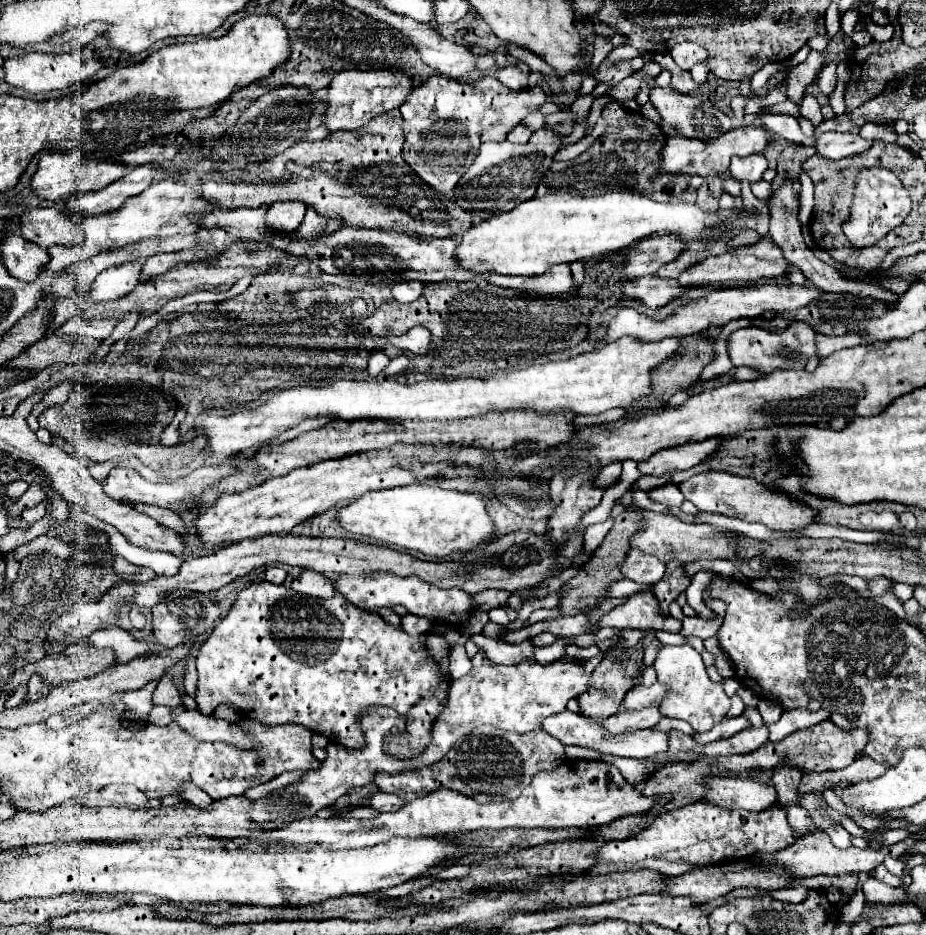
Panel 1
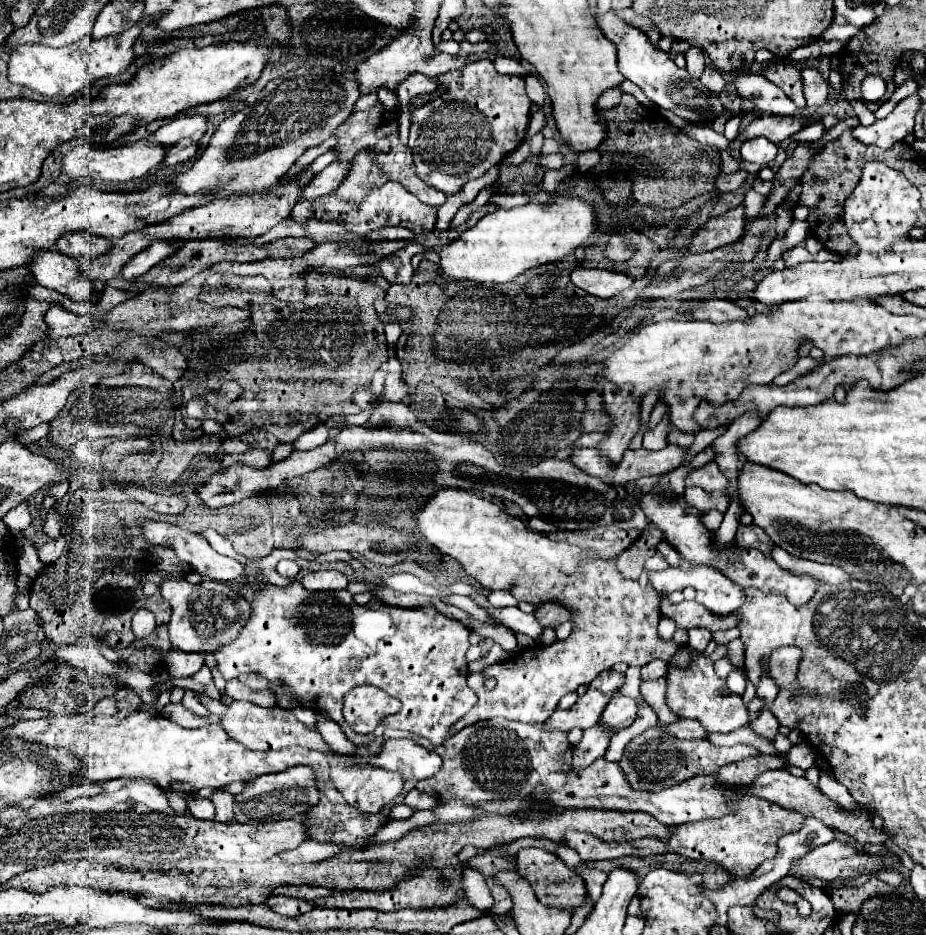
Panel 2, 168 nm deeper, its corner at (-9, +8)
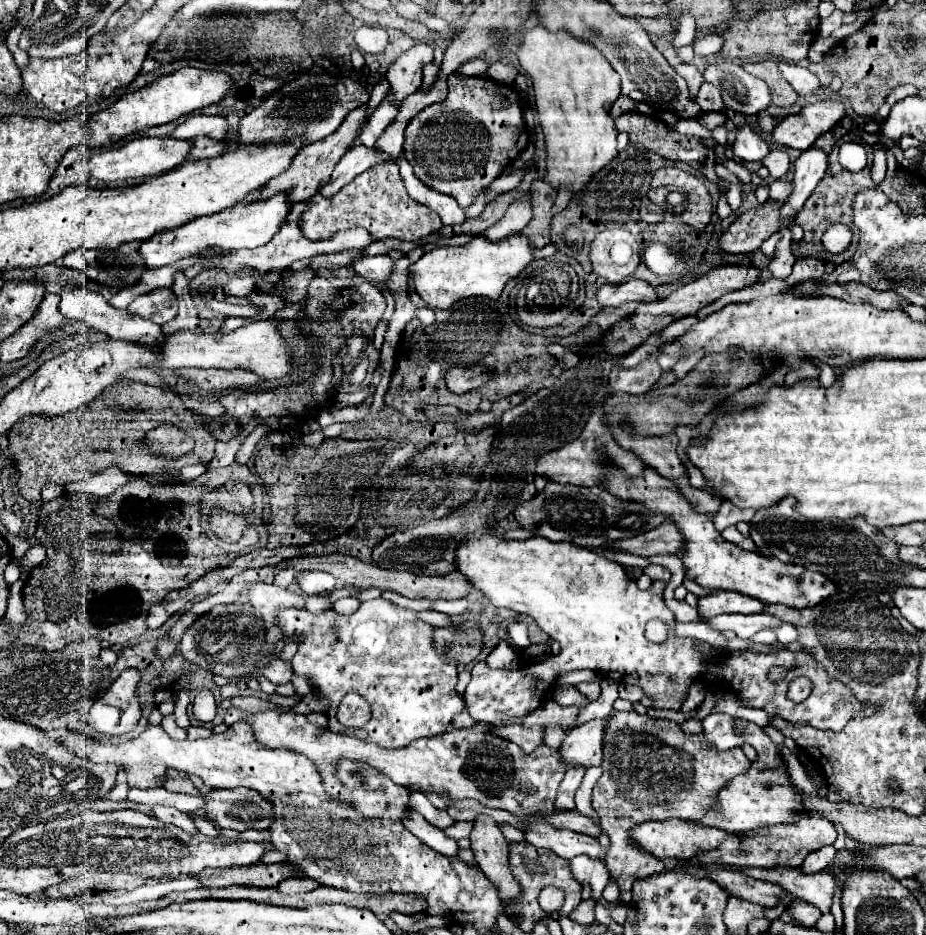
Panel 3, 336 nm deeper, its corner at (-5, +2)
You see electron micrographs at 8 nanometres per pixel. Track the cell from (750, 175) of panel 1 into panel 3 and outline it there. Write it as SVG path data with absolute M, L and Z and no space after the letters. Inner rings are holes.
M743 126L737 132L737 140L733 144L733 152L735 152L735 158L739 162L763 162L763 158L771 152L771 148L749 126Z

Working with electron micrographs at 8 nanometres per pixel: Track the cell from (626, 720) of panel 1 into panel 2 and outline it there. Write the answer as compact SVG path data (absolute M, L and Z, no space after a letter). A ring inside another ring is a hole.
M601 726L585 730L583 740L573 748L573 764L571 764L571 768L573 770L585 768L591 762L595 762L597 758L601 758L605 754L607 746L609 746L609 738L611 738L611 734L605 732L605 728L601 728Z

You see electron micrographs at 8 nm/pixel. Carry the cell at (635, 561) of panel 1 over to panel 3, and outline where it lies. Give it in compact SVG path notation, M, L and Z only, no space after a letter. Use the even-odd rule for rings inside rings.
M649 564L645 570L643 570L651 580L663 580L663 582L667 582L669 578L671 578L671 572L669 572L669 568L665 568L665 566L659 566L659 564Z

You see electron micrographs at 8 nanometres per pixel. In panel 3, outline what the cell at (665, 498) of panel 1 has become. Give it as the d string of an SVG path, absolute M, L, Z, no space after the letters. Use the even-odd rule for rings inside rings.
M723 502L719 512L713 514L713 524L721 532L731 524L749 522L753 518L753 514L755 514L755 510L751 510L751 508L737 508L737 506L731 506L731 502Z

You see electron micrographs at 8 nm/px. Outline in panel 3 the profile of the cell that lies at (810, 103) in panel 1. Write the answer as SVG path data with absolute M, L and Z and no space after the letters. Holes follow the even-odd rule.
M779 62L779 70L783 74L783 78L795 88L795 92L799 96L809 96L815 94L815 90L821 88L817 76L813 72L809 72L805 66L799 64L787 64L787 62Z

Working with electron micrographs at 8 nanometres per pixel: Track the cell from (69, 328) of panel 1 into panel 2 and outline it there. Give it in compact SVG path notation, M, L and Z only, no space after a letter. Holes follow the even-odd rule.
M51 304L43 320L47 324L47 338L67 338L91 330L91 320L87 320L87 316L73 314L61 304Z

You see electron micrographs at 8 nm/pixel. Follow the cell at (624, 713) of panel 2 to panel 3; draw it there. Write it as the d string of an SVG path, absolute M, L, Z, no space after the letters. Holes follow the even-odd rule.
M611 714L605 718L589 720L587 724L575 726L567 732L567 738L561 746L561 756L569 766L597 766L603 760L603 738L607 730L607 722L611 722Z

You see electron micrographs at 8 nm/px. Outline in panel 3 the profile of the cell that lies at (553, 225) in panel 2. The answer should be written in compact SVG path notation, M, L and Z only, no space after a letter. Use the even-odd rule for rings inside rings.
M511 234L501 240L487 240L485 236L473 236L463 246L443 246L423 254L409 272L415 276L417 294L431 308L449 308L453 302L469 296L487 296L497 300L505 284L521 274L533 262L533 246L523 234Z

